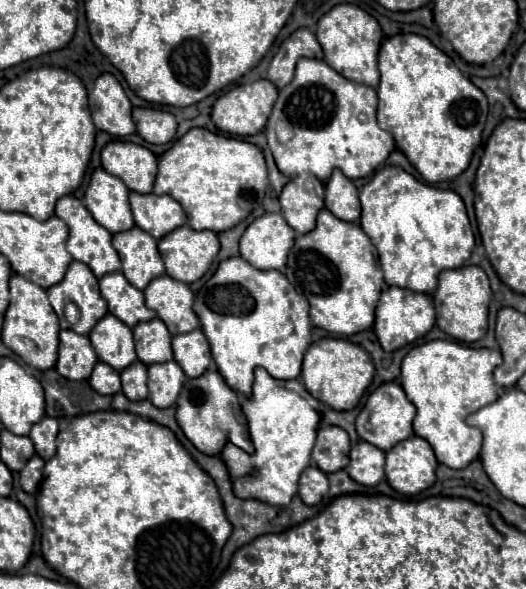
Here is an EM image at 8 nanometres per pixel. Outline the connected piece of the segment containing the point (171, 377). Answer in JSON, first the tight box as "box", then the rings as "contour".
{"box":[149,362,185,408],"contour":[[[163,362],[149,366],[149,400],[157,408],[169,408],[175,404],[185,374],[177,362]]]}

